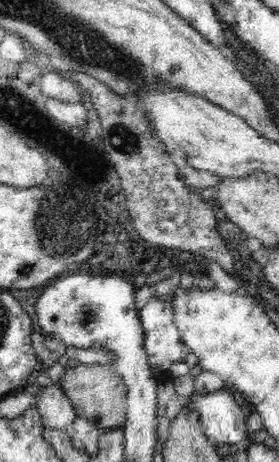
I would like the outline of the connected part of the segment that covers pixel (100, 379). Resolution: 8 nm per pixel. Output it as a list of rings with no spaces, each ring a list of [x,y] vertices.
[[[80,363],[76,368],[64,370],[58,386],[66,393],[77,416],[87,418],[89,422],[94,422],[102,430],[112,430],[123,426],[126,416],[126,385],[123,382],[123,378],[115,372],[112,366],[102,366],[100,364],[84,365]]]

